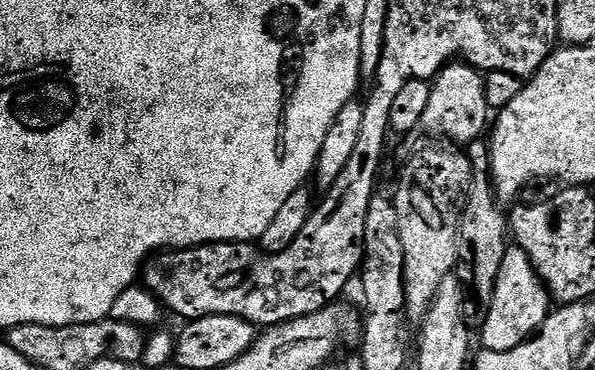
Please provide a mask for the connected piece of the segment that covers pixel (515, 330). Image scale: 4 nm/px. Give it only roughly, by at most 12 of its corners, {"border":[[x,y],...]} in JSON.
{"border":[[508,245],[482,349],[509,352],[542,326],[553,299]]}

